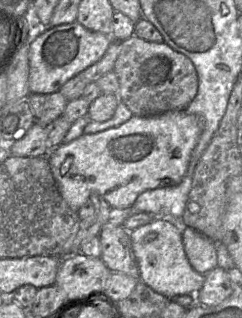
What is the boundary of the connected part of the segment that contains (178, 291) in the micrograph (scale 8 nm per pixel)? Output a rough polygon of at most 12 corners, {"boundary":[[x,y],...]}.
{"boundary":[[180,219],[130,232],[140,280],[173,299],[205,275],[184,251]]}

